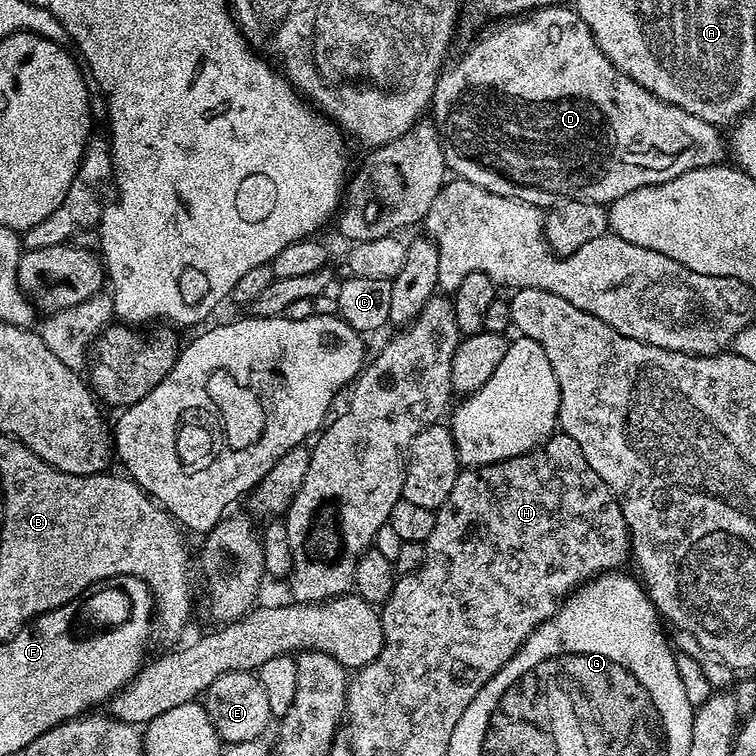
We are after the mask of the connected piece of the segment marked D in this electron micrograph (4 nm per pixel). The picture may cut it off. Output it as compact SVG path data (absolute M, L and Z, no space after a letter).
M575 7L537 8L534 12L505 19L492 26L485 36L478 37L469 46L468 53L461 60L456 60L451 64L452 61L441 71L430 105L431 119L439 128L440 142L444 145L445 165L451 171L453 168L456 171L453 173L459 179L474 182L474 186L482 186L482 190L490 190L499 196L509 196L537 206L545 206L544 204L555 206L564 200L594 202L607 206L613 204L618 198L630 194L630 190L670 182L670 178L678 178L678 174L686 174L686 170L714 166L725 159L726 140L725 137L724 140L720 137L721 129L710 122L702 122L702 118L694 118L694 114L686 114L686 110L662 98L651 96L645 88L638 86L638 82L634 82L629 76L616 69L610 62L610 58L598 46L586 22L582 22Z

